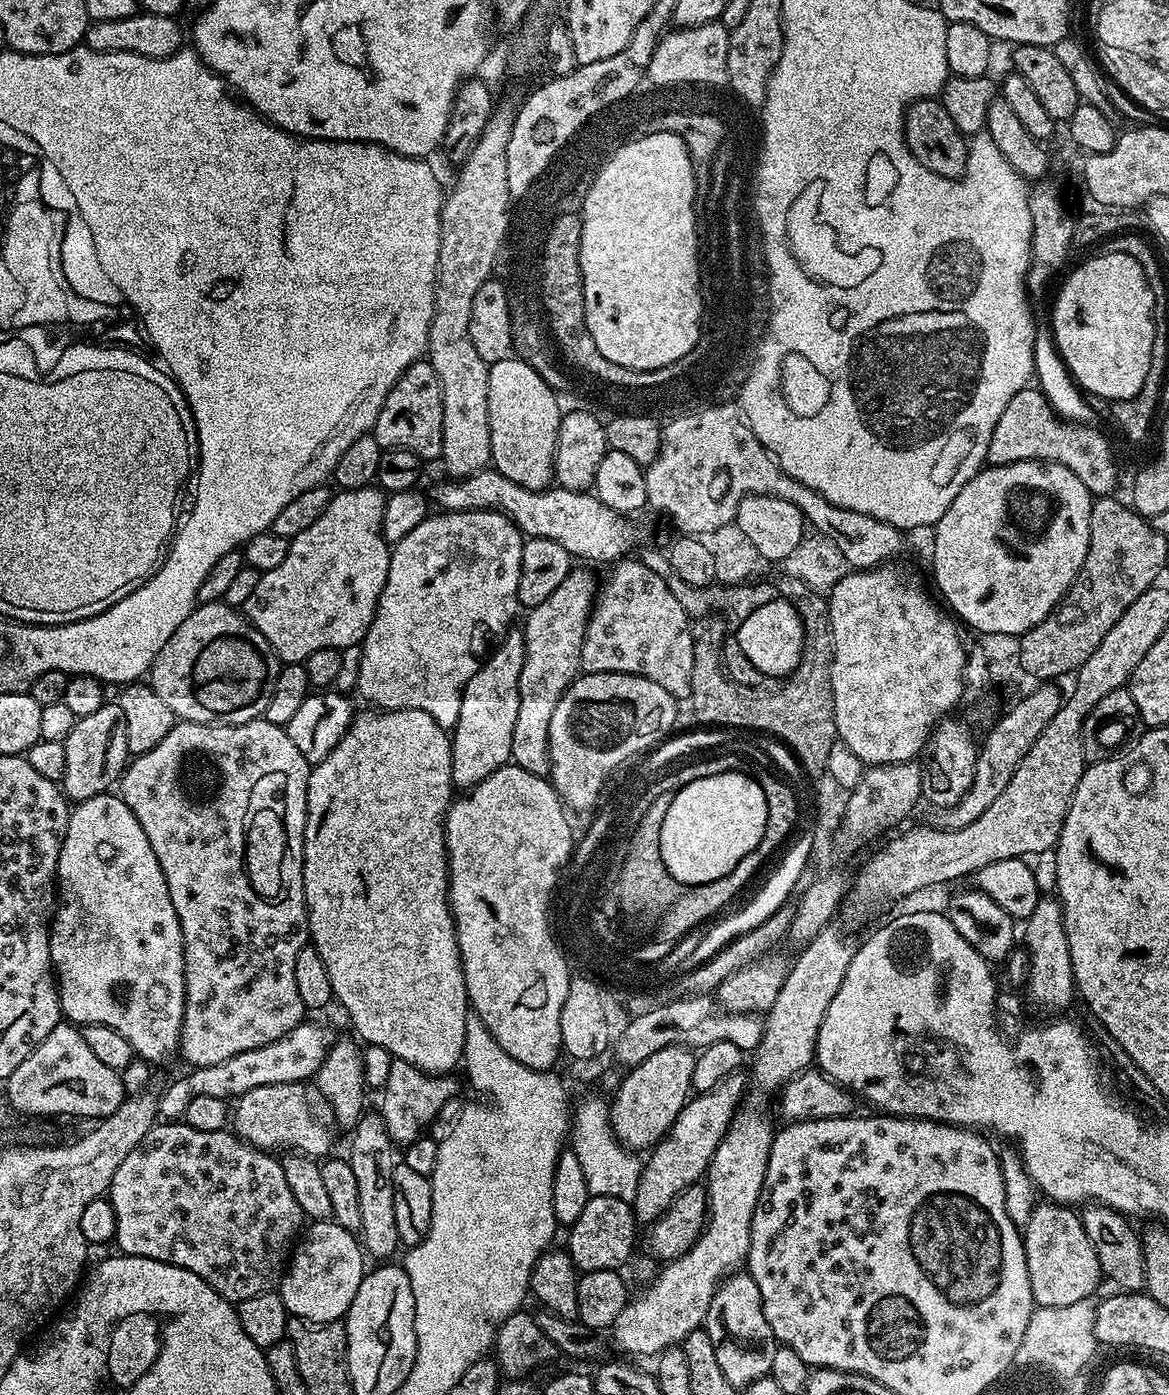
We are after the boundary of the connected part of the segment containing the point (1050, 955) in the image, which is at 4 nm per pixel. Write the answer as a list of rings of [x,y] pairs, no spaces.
[[[1052,894],[1041,895],[1034,914],[1026,917],[1022,924],[1022,944],[1028,953],[1028,983],[1026,993],[1040,1008],[1049,1008],[1058,1014],[1062,1008],[1074,1000],[1076,980],[1072,977],[1070,962],[1070,942],[1066,942],[1064,911],[1059,899]]]

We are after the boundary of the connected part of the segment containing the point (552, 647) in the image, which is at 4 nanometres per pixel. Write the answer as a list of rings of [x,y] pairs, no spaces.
[[[573,567],[562,586],[558,586],[542,606],[531,608],[527,613],[528,621],[522,625],[526,662],[520,675],[518,722],[514,722],[511,763],[543,777],[549,775],[552,767],[548,753],[550,718],[554,714],[554,706],[558,706],[562,694],[581,671],[582,642],[594,607],[592,576],[584,568],[587,567]]]

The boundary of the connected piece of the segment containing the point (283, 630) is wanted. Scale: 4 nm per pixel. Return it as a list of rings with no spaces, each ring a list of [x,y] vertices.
[[[369,486],[367,488],[345,488],[337,491],[335,494],[337,496],[321,510],[320,517],[313,524],[306,525],[296,537],[294,535],[291,537],[286,559],[280,565],[274,566],[274,570],[261,575],[258,586],[254,586],[254,594],[250,594],[250,598],[243,606],[243,611],[246,613],[248,620],[262,634],[262,638],[266,638],[266,642],[270,642],[270,646],[284,664],[303,664],[305,660],[310,658],[310,654],[314,654],[314,650],[326,650],[327,648],[347,650],[347,648],[352,647],[355,649],[363,641],[364,635],[368,632],[368,627],[374,618],[376,607],[380,601],[380,595],[386,586],[386,578],[390,570],[390,558],[392,554],[390,545],[382,534],[382,514],[384,513],[385,493],[379,487]]]

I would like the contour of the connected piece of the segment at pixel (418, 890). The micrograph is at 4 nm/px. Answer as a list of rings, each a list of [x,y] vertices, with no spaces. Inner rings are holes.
[[[403,708],[402,710],[368,710],[372,712],[364,712],[353,715],[352,724],[348,728],[348,733],[338,742],[338,746],[334,746],[334,750],[330,750],[330,754],[326,754],[326,758],[322,758],[322,762],[311,765],[308,774],[308,797],[306,798],[306,826],[304,827],[304,905],[308,911],[308,934],[310,937],[311,947],[318,950],[318,954],[322,954],[322,962],[326,962],[326,974],[330,974],[330,986],[335,1003],[341,1004],[348,1011],[348,1016],[352,1019],[352,1024],[356,1027],[355,1035],[359,1037],[365,1045],[373,1044],[374,1046],[382,1046],[392,1057],[398,1060],[404,1060],[408,1064],[412,1064],[418,1070],[429,1072],[432,1076],[443,1076],[451,1073],[452,1067],[461,1063],[464,1055],[464,1035],[466,1034],[466,1022],[470,1015],[470,1005],[468,1002],[468,991],[464,985],[464,967],[460,961],[460,951],[458,950],[458,942],[456,941],[456,924],[452,921],[452,906],[448,903],[448,847],[444,841],[444,818],[448,815],[448,806],[454,799],[454,785],[452,783],[452,737],[442,727],[434,722],[434,718],[430,718],[430,714],[426,714],[426,710],[410,710]]]

